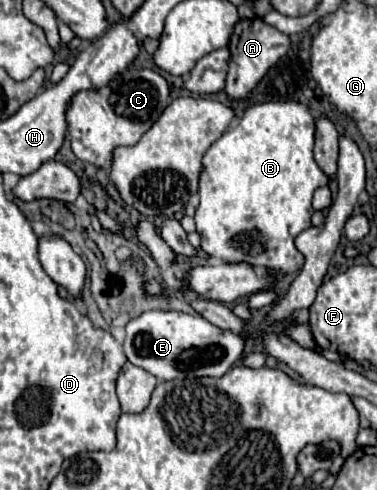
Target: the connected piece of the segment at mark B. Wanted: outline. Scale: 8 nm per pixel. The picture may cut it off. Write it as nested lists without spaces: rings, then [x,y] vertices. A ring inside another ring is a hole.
[[[298,101],[260,103],[244,111],[238,125],[226,131],[202,159],[200,171],[200,205],[196,207],[196,233],[202,239],[202,249],[210,257],[224,259],[226,263],[250,263],[274,273],[296,273],[302,269],[302,253],[296,249],[294,239],[310,227],[312,193],[328,185],[326,173],[312,157],[314,147],[314,117],[310,109]]]

